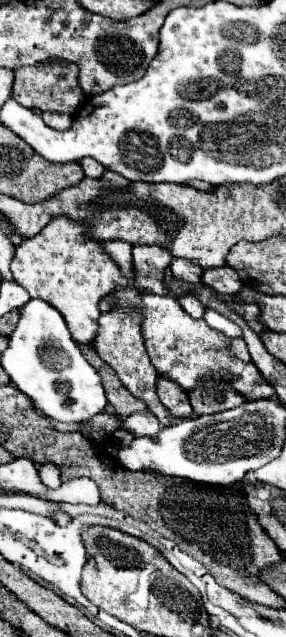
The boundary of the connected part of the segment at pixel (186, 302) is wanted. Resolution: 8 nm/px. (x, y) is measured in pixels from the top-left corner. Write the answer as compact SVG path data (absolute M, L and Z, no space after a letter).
M186 295L186 297L180 297L178 301L180 301L182 309L184 309L190 317L194 317L194 319L202 319L202 315L204 315L204 307L202 307L202 303L198 303L196 297Z

